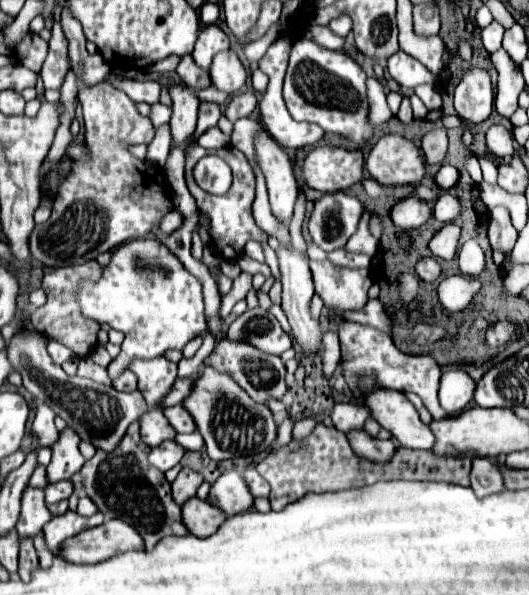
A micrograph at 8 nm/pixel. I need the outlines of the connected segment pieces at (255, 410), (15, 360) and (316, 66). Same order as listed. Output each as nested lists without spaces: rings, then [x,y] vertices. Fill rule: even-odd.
[[[205,366],[201,378],[195,380],[195,386],[189,398],[185,398],[183,404],[177,404],[173,408],[163,408],[163,412],[177,432],[187,434],[187,432],[199,430],[211,460],[227,460],[227,458],[253,456],[259,452],[267,452],[273,440],[277,438],[277,424],[273,420],[269,406],[253,402],[247,396],[247,392],[239,388],[235,380],[231,380],[227,374],[221,374],[209,366]]]
[[[21,328],[7,344],[7,356],[11,368],[17,370],[23,378],[23,386],[33,394],[37,402],[45,402],[53,408],[57,416],[61,416],[67,426],[71,426],[81,440],[89,440],[95,448],[111,452],[119,440],[123,438],[127,426],[139,420],[145,414],[147,404],[139,390],[133,392],[117,392],[111,386],[97,384],[87,378],[67,376],[61,366],[57,366],[47,352],[47,338],[41,332],[33,332],[29,328]]]
[[[299,38],[291,50],[283,98],[289,114],[295,120],[315,122],[325,132],[337,132],[351,138],[355,144],[363,144],[371,138],[373,130],[373,126],[367,122],[365,80],[367,76],[363,68],[347,54],[327,50],[309,38]]]

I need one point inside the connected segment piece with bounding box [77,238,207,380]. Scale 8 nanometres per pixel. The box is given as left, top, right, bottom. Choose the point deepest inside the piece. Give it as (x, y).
(144, 292)

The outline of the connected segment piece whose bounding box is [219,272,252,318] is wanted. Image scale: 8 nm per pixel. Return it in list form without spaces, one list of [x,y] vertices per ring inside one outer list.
[[[241,272],[241,274],[234,279],[231,291],[221,298],[221,306],[219,311],[220,317],[227,317],[231,313],[234,305],[240,300],[245,299],[251,288],[252,275],[246,272]]]

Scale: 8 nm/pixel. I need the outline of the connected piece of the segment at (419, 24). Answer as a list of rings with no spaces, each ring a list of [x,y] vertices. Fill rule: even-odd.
[[[425,2],[413,6],[413,24],[415,24],[415,32],[417,34],[437,34],[439,32],[439,14],[433,12],[431,18],[423,16],[423,10],[427,6],[429,4],[425,4]]]

